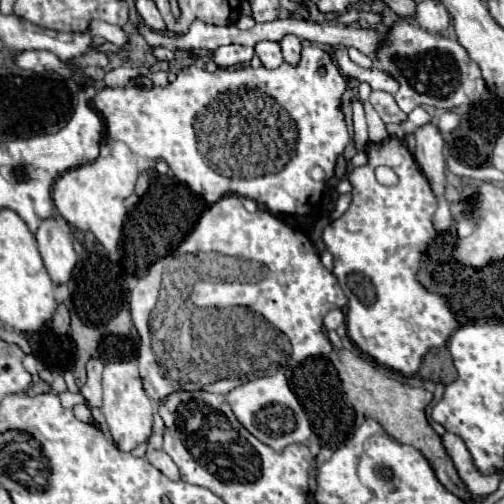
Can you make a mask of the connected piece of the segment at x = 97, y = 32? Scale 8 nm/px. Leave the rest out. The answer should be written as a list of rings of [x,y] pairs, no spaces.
[[[93,21],[93,23],[89,25],[89,33],[91,33],[93,37],[111,41],[111,43],[115,43],[115,45],[123,45],[123,43],[127,41],[127,35],[123,33],[121,27],[109,25],[109,23],[105,23],[105,21]]]

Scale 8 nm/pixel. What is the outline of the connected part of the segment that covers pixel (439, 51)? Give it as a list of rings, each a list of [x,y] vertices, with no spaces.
[[[405,19],[391,25],[387,41],[377,51],[377,61],[389,75],[393,75],[401,83],[395,101],[405,113],[411,113],[415,107],[425,105],[435,109],[455,109],[459,105],[475,103],[485,91],[481,69],[469,59],[467,51],[455,39],[431,35],[421,27],[407,23]]]

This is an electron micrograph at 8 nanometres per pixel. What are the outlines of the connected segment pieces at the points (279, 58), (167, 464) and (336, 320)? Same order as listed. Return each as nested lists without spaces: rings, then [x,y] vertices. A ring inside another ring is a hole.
[[[259,41],[255,45],[255,55],[261,59],[263,67],[267,69],[275,69],[283,63],[283,53],[281,53],[281,45],[279,43],[271,43],[271,41]]]
[[[149,449],[147,453],[145,453],[145,457],[147,457],[147,461],[153,465],[153,467],[157,467],[163,475],[167,475],[169,479],[179,479],[179,469],[177,469],[177,465],[173,463],[173,459],[165,453],[165,451],[155,451],[155,449]]]
[[[333,309],[333,311],[329,311],[329,313],[325,315],[325,321],[323,321],[323,325],[325,325],[327,331],[337,329],[337,327],[343,325],[343,323],[345,323],[345,315],[343,315],[341,309]]]

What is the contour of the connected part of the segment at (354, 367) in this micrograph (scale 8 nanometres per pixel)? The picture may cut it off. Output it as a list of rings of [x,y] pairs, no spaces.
[[[347,349],[335,351],[333,355],[335,355],[333,361],[335,361],[335,367],[339,371],[339,379],[343,381],[347,401],[353,405],[357,417],[373,417],[383,425],[383,429],[391,437],[395,437],[401,443],[417,447],[433,463],[439,481],[453,495],[457,495],[459,499],[463,499],[467,503],[467,487],[463,487],[463,483],[459,483],[459,475],[455,475],[455,463],[451,463],[451,455],[447,455],[447,449],[443,447],[441,437],[433,431],[433,427],[429,425],[427,415],[425,415],[425,407],[429,405],[433,395],[425,389],[409,387],[405,383],[399,383],[399,381],[383,375],[369,361],[353,355]]]

